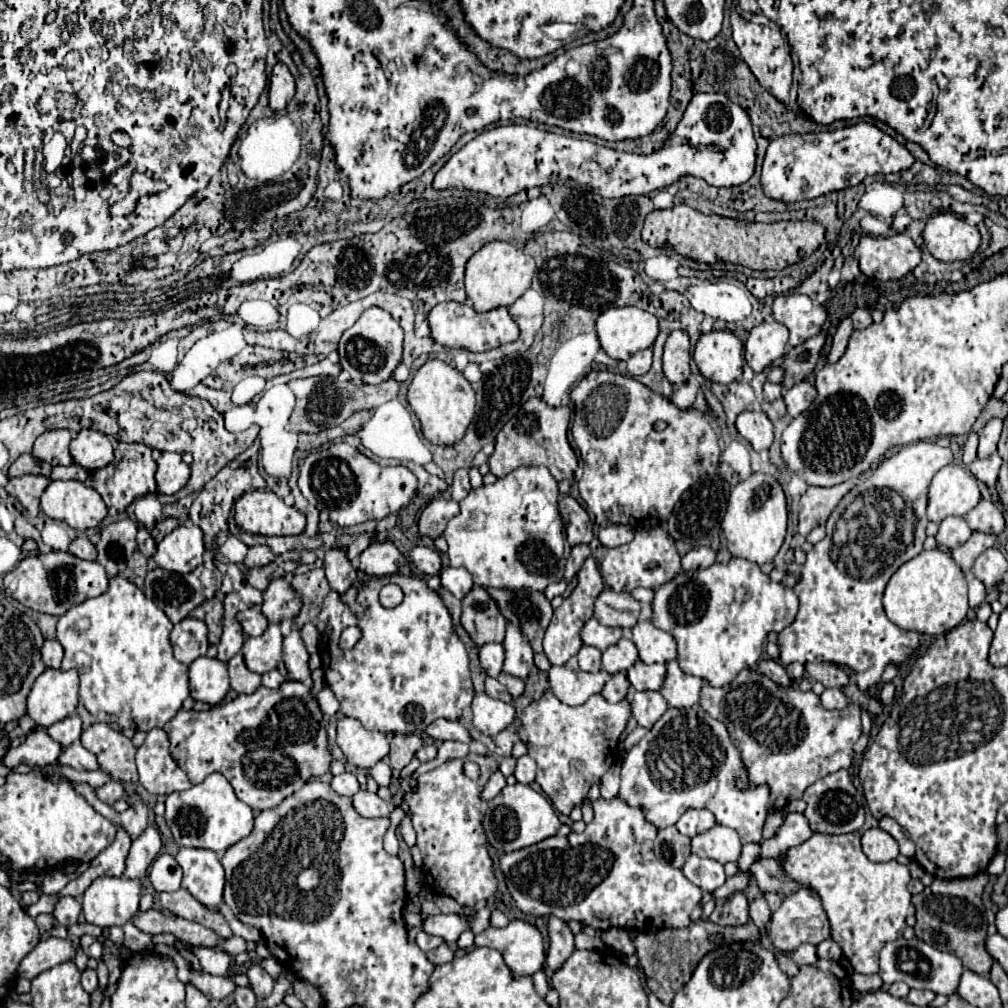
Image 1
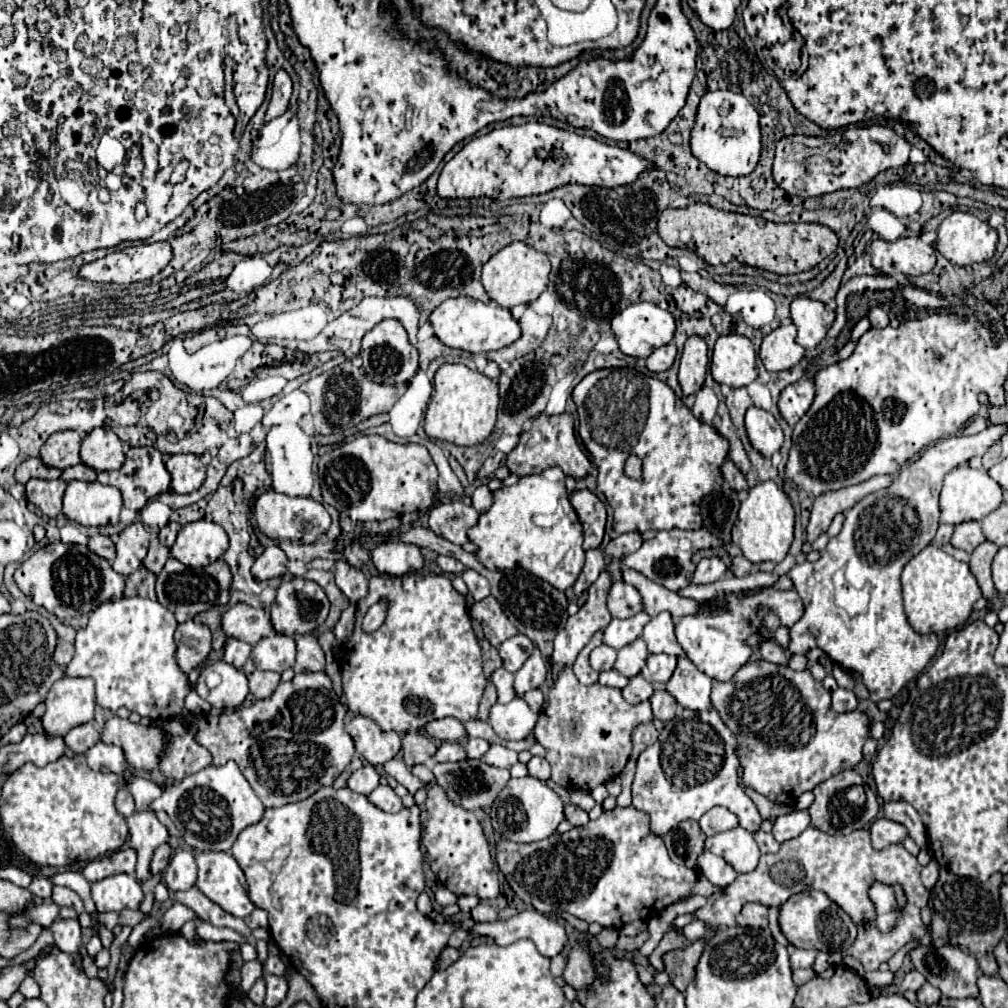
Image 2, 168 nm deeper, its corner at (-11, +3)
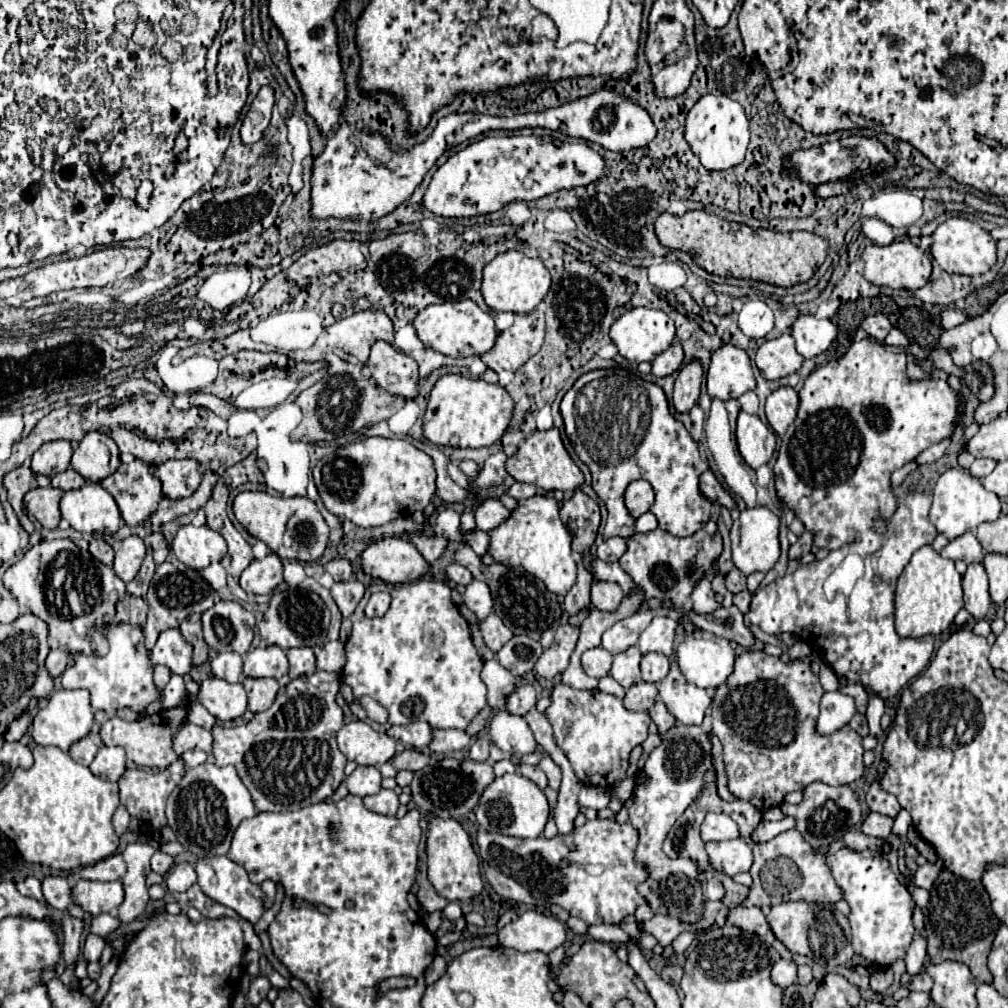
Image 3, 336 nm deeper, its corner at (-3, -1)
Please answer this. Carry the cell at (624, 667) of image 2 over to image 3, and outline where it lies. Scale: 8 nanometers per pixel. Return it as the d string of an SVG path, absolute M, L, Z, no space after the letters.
M630 646L628 650L616 654L610 676L624 688L630 688L640 678L640 658L642 658L642 654L640 654L638 646Z

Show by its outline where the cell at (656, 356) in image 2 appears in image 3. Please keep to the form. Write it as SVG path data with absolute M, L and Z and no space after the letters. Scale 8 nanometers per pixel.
M672 342L662 354L658 354L658 356L650 362L650 364L652 364L652 374L654 374L654 376L660 376L660 378L670 376L672 372L676 372L676 370L680 368L682 358L684 358L684 354L682 354L680 344Z

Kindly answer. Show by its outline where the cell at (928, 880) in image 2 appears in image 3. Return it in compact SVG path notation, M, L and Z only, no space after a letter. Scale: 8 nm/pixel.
M924 864L924 866L920 866L920 868L916 870L914 882L916 882L918 888L926 888L926 890L928 890L928 888L932 886L932 882L936 880L936 876L938 876L936 866L934 866L934 864Z

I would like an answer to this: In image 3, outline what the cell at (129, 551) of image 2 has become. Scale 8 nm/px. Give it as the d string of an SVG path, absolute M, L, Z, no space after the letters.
M128 536L122 540L120 550L116 550L116 558L114 558L114 572L120 580L130 582L136 572L140 570L140 564L144 560L146 548L140 536Z

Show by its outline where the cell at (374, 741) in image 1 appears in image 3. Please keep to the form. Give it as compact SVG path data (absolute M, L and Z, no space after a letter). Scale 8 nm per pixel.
M352 720L338 732L340 752L362 766L376 766L388 762L396 752L396 740L388 734L372 730L362 720Z

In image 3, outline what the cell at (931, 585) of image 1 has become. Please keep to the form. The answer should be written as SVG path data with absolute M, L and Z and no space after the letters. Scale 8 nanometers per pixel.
M922 546L920 550L916 550L912 554L910 562L906 564L906 568L900 574L898 584L896 584L896 598L894 598L894 606L896 606L896 632L902 638L922 638L926 634L938 636L940 632L950 628L950 624L954 622L956 612L964 606L962 594L964 594L962 592L962 576L954 568L954 562L942 558L932 546Z

